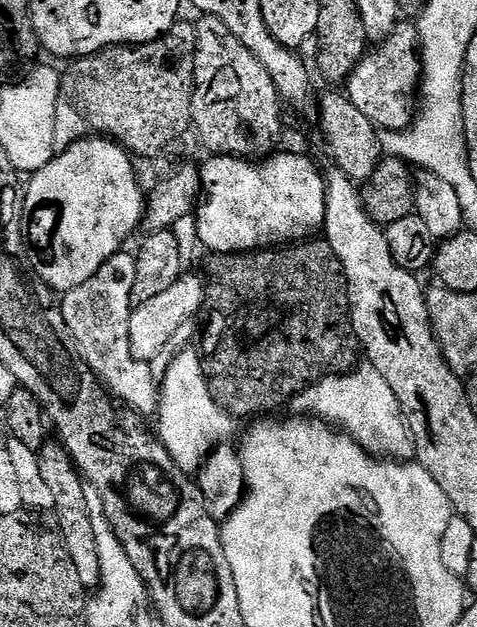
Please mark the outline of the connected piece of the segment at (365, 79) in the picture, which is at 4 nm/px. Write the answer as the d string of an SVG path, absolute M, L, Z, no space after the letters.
M400 21L387 37L372 46L356 64L346 81L345 94L379 131L405 131L415 118L422 77L419 28L414 22Z

